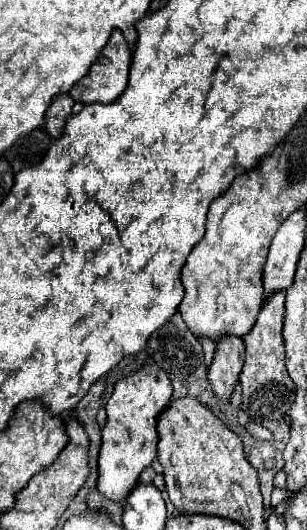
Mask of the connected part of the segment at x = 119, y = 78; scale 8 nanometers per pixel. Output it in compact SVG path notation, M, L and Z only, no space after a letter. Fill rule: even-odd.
M113 30L109 42L101 50L99 58L91 64L89 72L71 88L71 96L77 102L115 102L127 88L127 76L131 66L131 50L121 30Z

